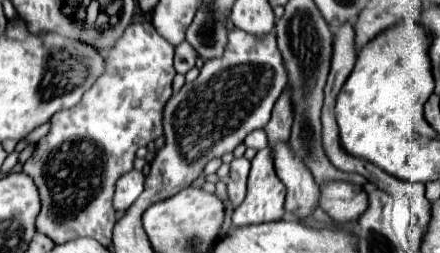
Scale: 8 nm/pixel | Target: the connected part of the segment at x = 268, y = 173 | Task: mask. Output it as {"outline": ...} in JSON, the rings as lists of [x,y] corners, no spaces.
{"outline":[[[261,149],[251,161],[247,197],[233,211],[233,227],[247,227],[283,219],[283,201],[285,189],[275,175],[269,149]]]}

